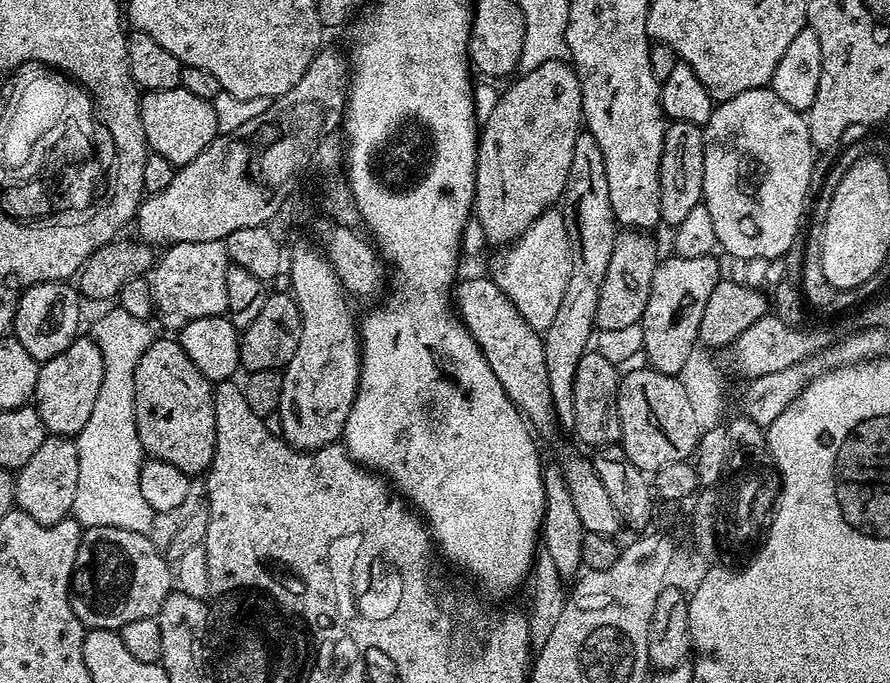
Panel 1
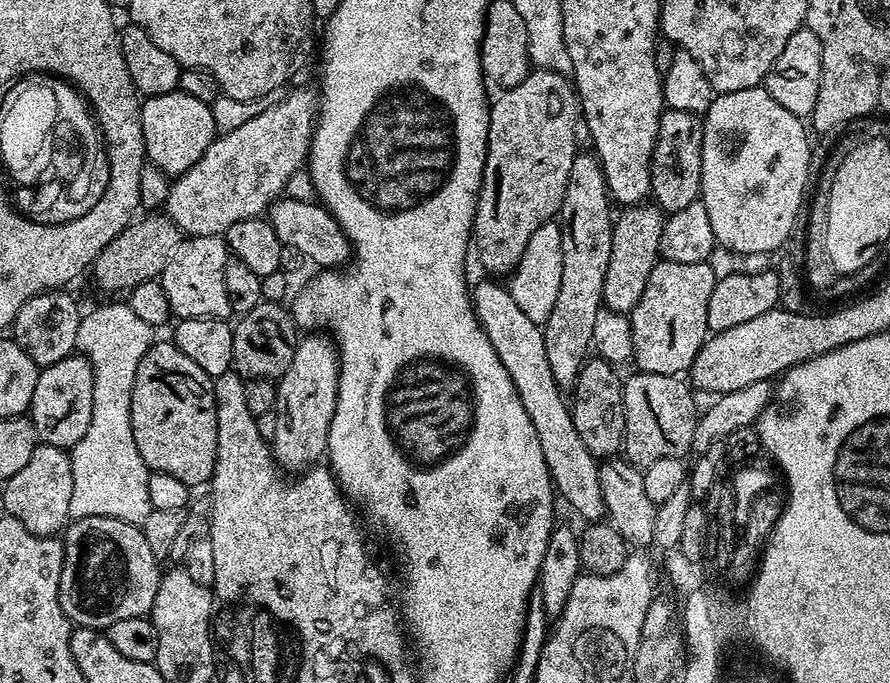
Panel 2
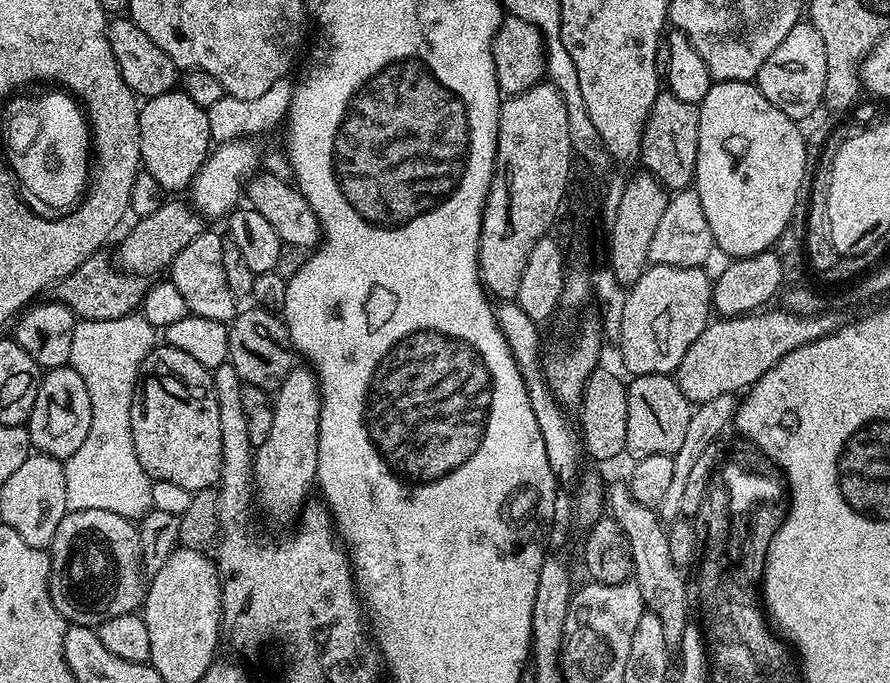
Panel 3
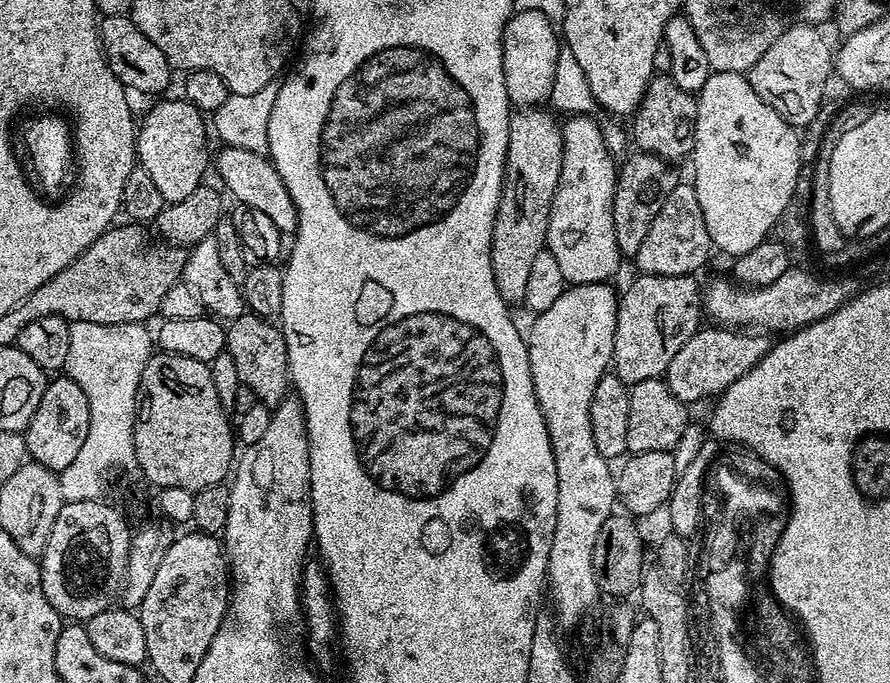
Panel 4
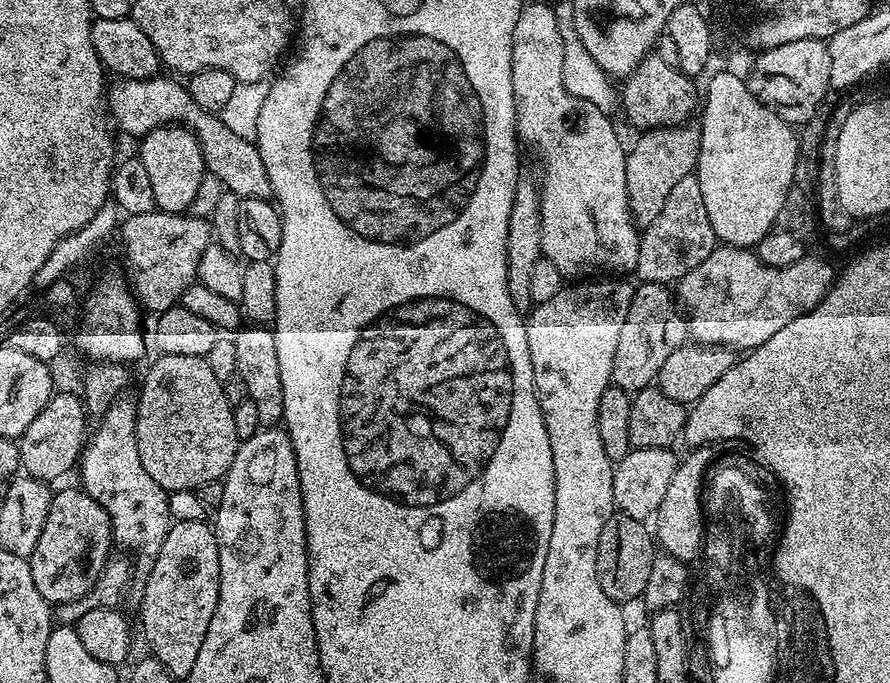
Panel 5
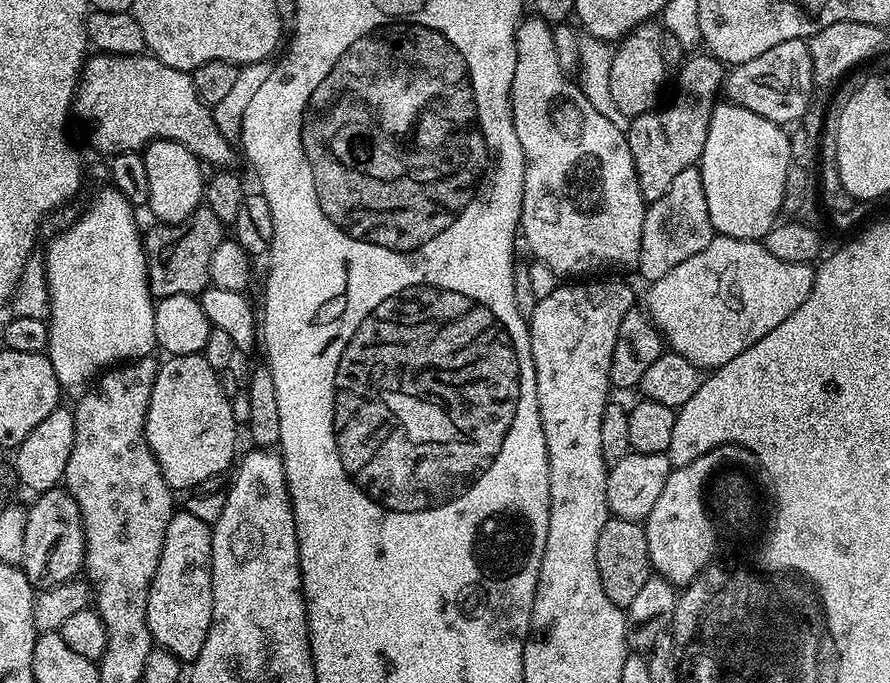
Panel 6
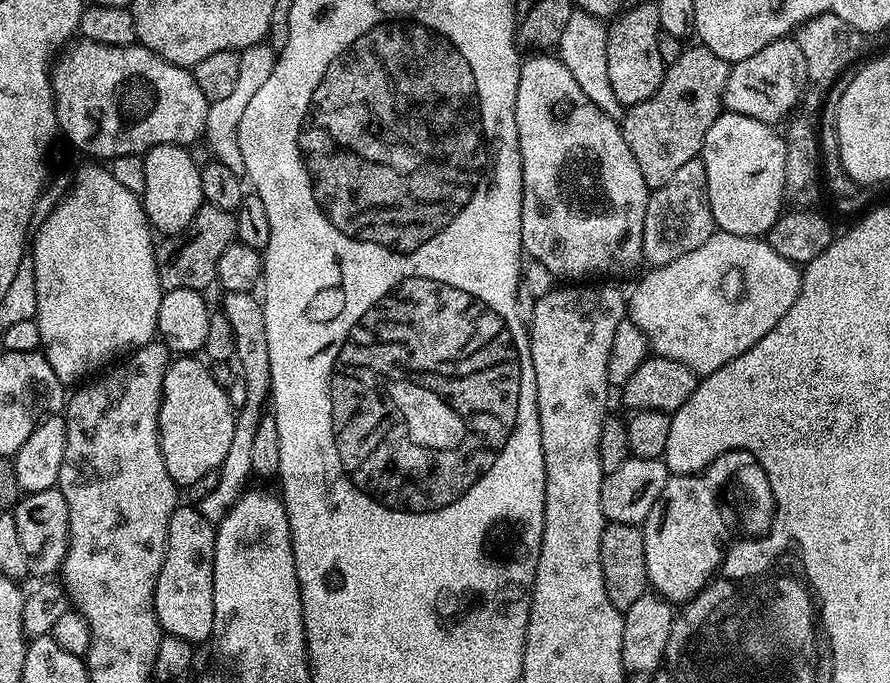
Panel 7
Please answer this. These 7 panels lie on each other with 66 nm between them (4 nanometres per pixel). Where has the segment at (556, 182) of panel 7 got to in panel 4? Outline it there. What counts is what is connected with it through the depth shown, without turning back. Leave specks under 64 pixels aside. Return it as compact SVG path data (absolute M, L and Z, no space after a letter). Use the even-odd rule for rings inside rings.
M538 10L513 11L504 27L502 70L506 78L506 94L516 106L540 106L552 95L556 63L562 51L557 25ZM572 114L563 121L564 153L562 174L558 178L558 190L550 206L547 251L554 254L562 270L562 278L569 285L603 284L611 281L612 275L620 268L622 253L618 238L614 234L614 196L618 179L617 161L612 161L612 152L604 141L604 132L588 114Z

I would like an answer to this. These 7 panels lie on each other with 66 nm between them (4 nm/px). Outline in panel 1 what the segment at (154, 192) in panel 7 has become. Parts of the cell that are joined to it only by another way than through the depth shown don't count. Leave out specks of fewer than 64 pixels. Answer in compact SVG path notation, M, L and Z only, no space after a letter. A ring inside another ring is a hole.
M181 87L144 92L140 98L140 117L149 149L162 154L166 162L177 166L194 162L194 158L206 151L218 135L213 101L198 98Z

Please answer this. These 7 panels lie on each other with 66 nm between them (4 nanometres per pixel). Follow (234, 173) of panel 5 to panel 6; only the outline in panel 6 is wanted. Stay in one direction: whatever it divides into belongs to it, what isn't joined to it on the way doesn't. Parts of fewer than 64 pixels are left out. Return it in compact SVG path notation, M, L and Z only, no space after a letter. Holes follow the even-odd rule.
M92 54L87 57L84 71L80 74L80 82L76 86L74 101L75 115L88 120L84 128L88 131L88 140L100 152L111 158L122 152L140 152L153 140L173 140L186 150L195 154L197 160L216 166L228 166L232 160L232 148L228 145L229 137L220 132L215 124L213 109L200 99L191 75L179 72L151 54L139 56L110 56Z

